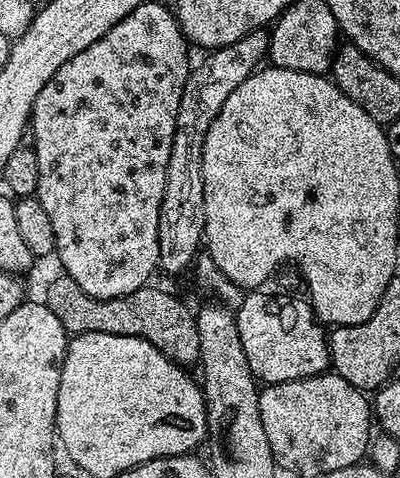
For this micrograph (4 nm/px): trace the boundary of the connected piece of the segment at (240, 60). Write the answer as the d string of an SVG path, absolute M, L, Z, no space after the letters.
M265 30L249 31L240 41L211 50L202 64L191 70L184 85L180 109L176 113L176 133L172 157L168 157L168 177L160 205L158 222L158 266L170 275L189 272L204 243L204 137L220 113L228 93L263 66L270 50L270 37Z

